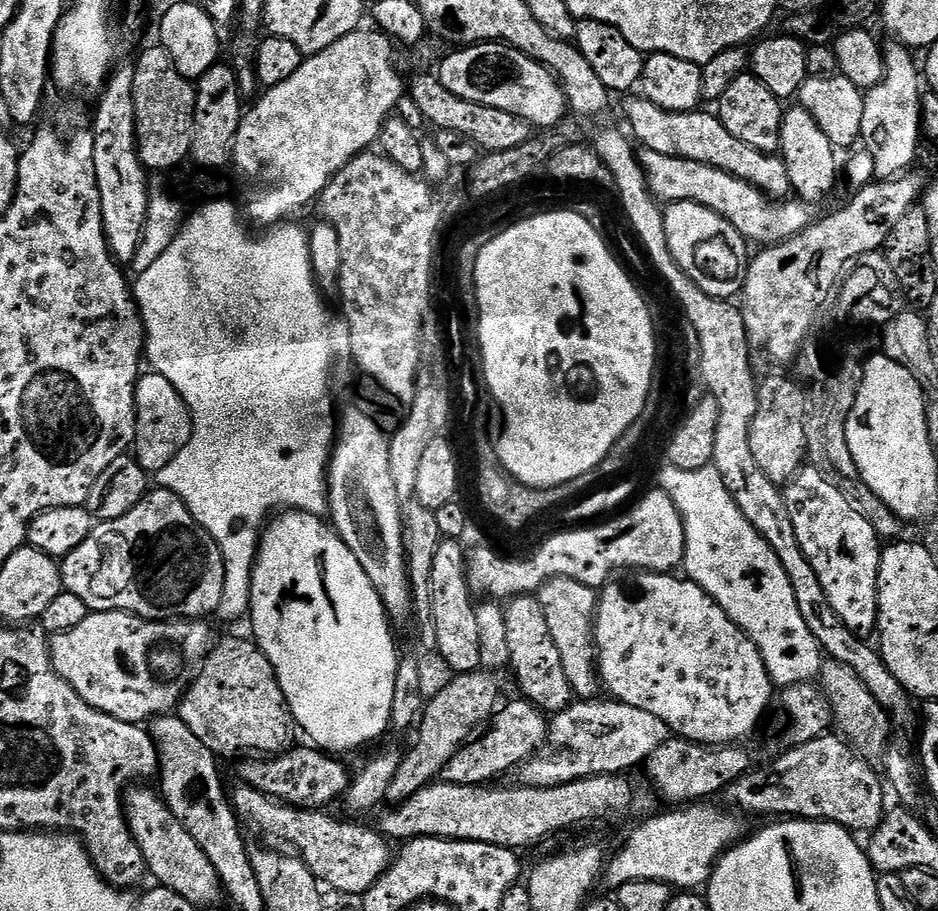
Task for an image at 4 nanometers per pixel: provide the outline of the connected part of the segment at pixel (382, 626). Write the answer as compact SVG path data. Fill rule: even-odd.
M295 510L285 511L276 521L265 527L260 546L256 554L256 564L252 568L252 585L250 586L250 621L252 620L252 632L255 643L266 654L266 658L274 666L278 682L282 686L282 694L288 703L288 710L292 714L293 721L309 736L311 743L322 752L329 754L344 754L340 752L352 752L363 744L372 744L384 731L389 731L392 719L390 718L390 706L394 703L394 678L396 677L396 665L398 663L398 651L392 641L393 625L384 611L384 603L378 598L370 578L366 578L366 570L358 566L358 558L346 546L346 542L336 533L331 523L325 522L321 517L311 516L308 512Z

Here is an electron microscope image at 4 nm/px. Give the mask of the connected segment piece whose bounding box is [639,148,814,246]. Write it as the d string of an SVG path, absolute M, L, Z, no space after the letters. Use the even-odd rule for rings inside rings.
M649 148L643 149L639 157L644 177L648 179L648 188L657 200L665 205L674 202L698 202L698 206L706 206L706 210L722 214L722 218L726 218L726 222L730 222L734 230L738 230L738 234L742 234L745 241L753 245L781 244L782 241L789 240L802 230L806 230L809 224L813 223L814 216L808 213L811 212L809 205L799 199L777 202L744 180L739 180L737 176L726 174L726 170L706 166L706 162L694 162L690 158L658 154Z

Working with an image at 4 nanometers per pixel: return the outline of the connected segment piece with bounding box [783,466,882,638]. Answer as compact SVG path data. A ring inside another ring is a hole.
M801 468L783 494L790 522L794 522L794 534L798 534L798 546L802 546L802 554L814 566L814 574L818 574L818 582L822 582L834 614L854 635L861 638L873 635L878 614L876 579L882 540L870 523L853 511L831 479L816 468Z

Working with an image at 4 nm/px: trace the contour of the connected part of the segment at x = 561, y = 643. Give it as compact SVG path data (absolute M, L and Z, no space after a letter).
M558 576L542 585L538 595L544 607L546 622L550 626L550 638L554 638L554 646L558 646L558 655L562 658L562 670L566 670L566 682L570 682L573 693L581 701L597 699L602 692L594 635L597 589L582 586L582 582L574 582L565 576Z

